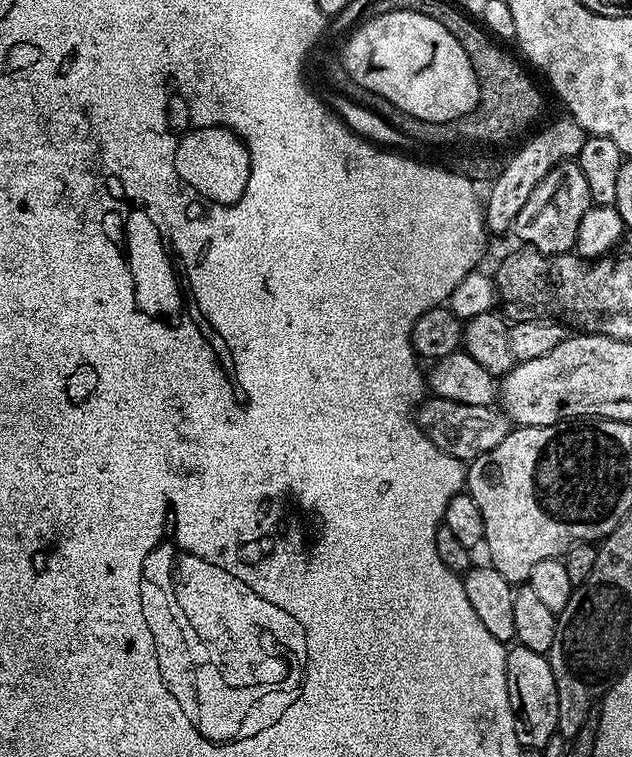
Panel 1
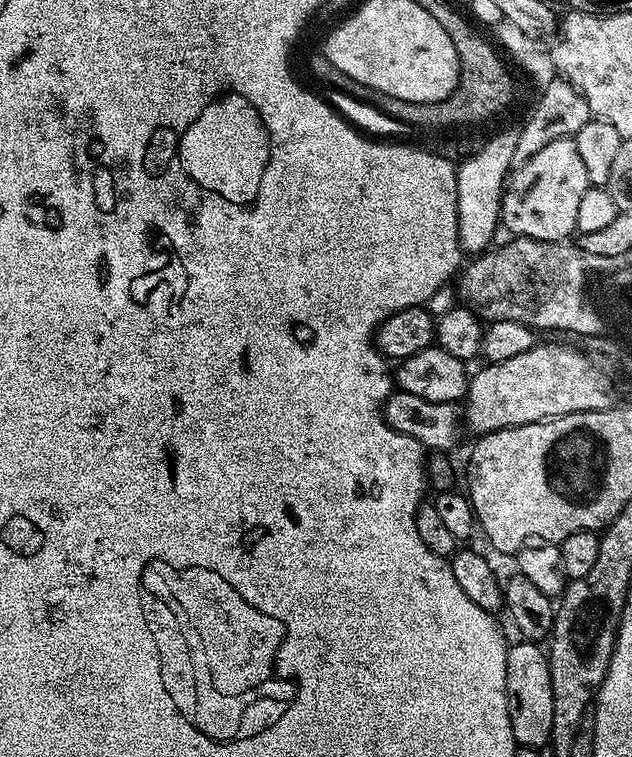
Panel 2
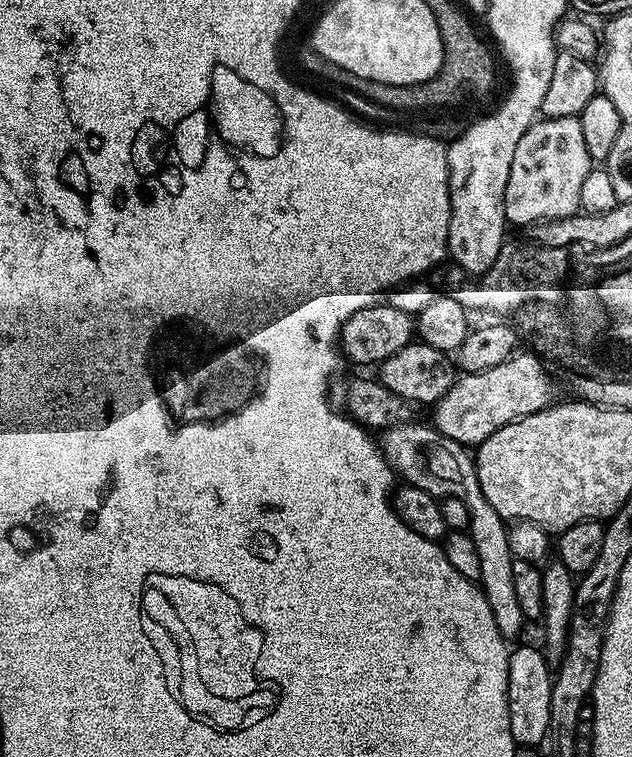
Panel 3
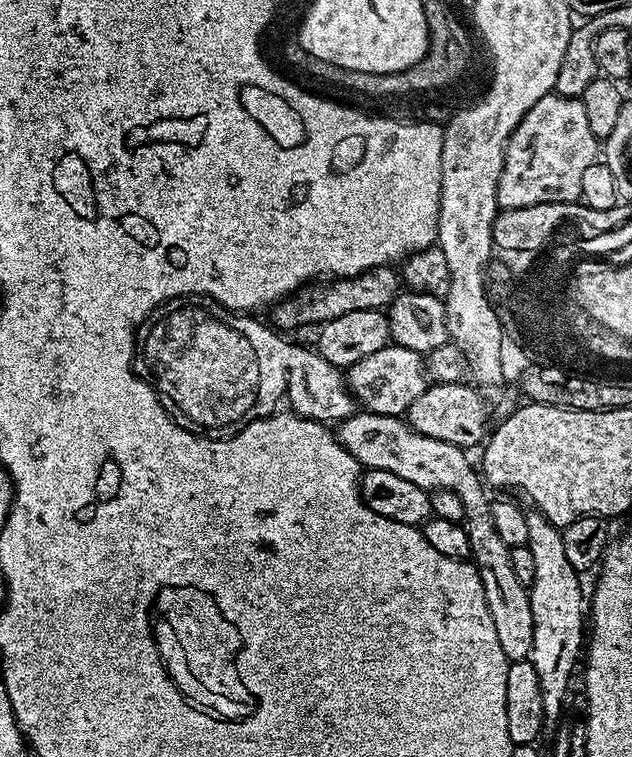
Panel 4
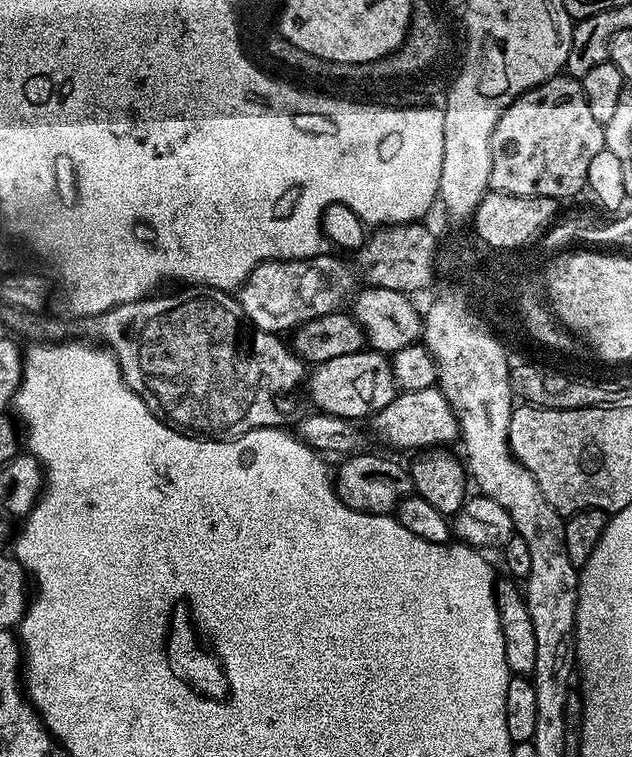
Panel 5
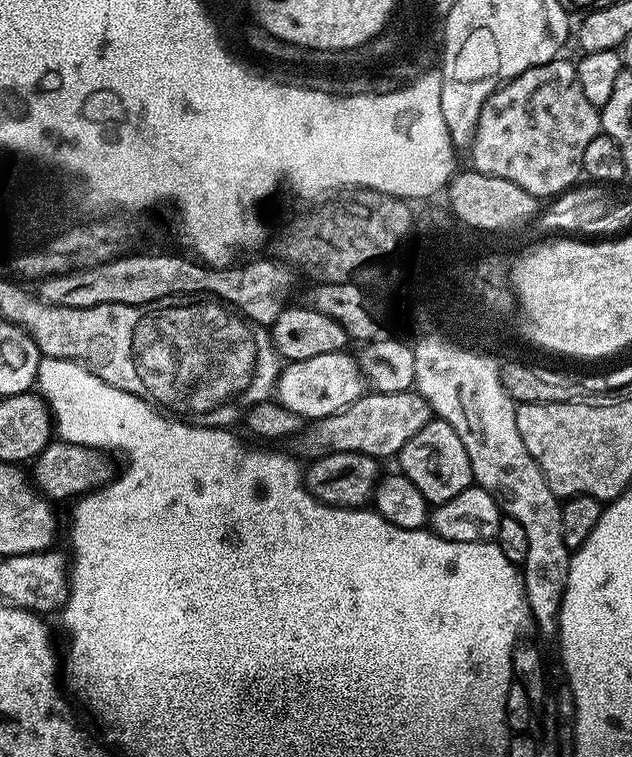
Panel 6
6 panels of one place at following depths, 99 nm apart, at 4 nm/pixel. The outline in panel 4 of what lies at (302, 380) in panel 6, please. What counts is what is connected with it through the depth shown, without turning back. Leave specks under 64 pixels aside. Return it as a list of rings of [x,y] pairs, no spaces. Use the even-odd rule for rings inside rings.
[[[389,342],[382,350],[374,350],[374,354],[366,354],[366,358],[350,365],[346,369],[346,379],[353,396],[367,411],[399,417],[407,413],[414,398],[428,389],[430,383],[425,357],[395,342]]]

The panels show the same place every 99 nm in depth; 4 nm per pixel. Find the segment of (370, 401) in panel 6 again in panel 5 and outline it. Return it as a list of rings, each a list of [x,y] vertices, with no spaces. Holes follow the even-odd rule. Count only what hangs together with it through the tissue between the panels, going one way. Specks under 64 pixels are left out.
[[[433,386],[426,390],[413,392],[401,391],[382,411],[371,417],[370,423],[376,432],[388,444],[396,448],[420,448],[416,450],[432,450],[437,446],[448,446],[453,439],[459,437],[460,424],[456,420],[456,412],[444,397],[439,387]]]

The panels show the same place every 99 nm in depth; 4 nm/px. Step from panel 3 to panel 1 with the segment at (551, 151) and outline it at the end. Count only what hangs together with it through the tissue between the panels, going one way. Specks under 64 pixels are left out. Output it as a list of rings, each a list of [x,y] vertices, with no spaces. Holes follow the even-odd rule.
[[[579,163],[556,164],[530,190],[526,204],[514,218],[511,231],[516,232],[521,245],[537,248],[547,256],[563,256],[575,249],[578,222],[582,222],[582,214],[592,205],[590,186],[586,186],[586,174],[582,174]]]

